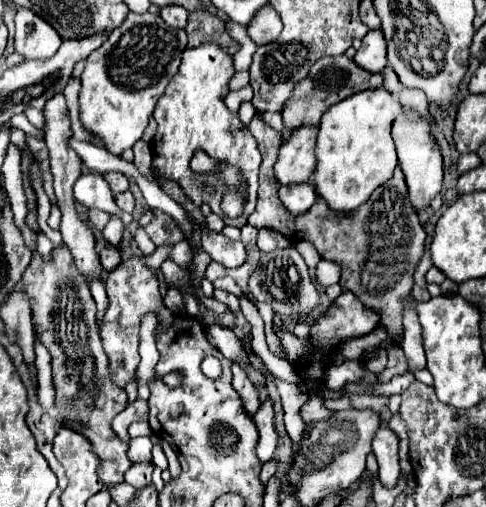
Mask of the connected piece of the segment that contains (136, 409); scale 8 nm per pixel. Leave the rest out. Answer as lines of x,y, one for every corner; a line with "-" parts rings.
136,400
132,404
128,404
112,422
112,428
118,436
122,436
122,440
126,440
126,430
132,422
138,422
138,420
148,420
148,404
144,400

